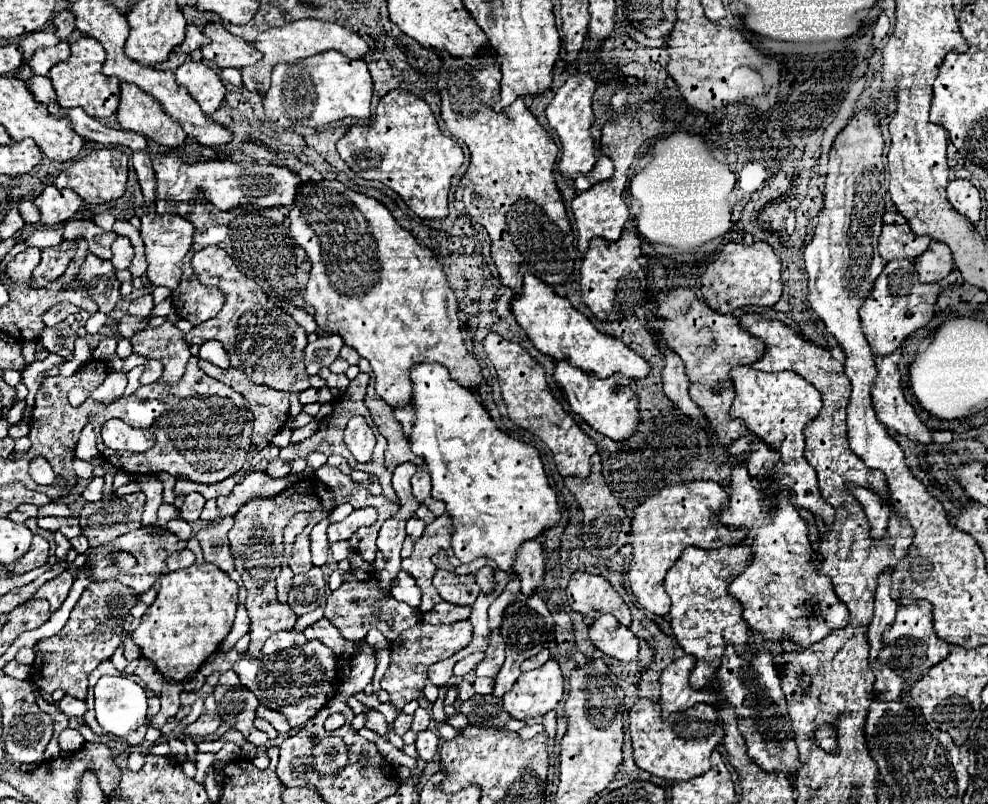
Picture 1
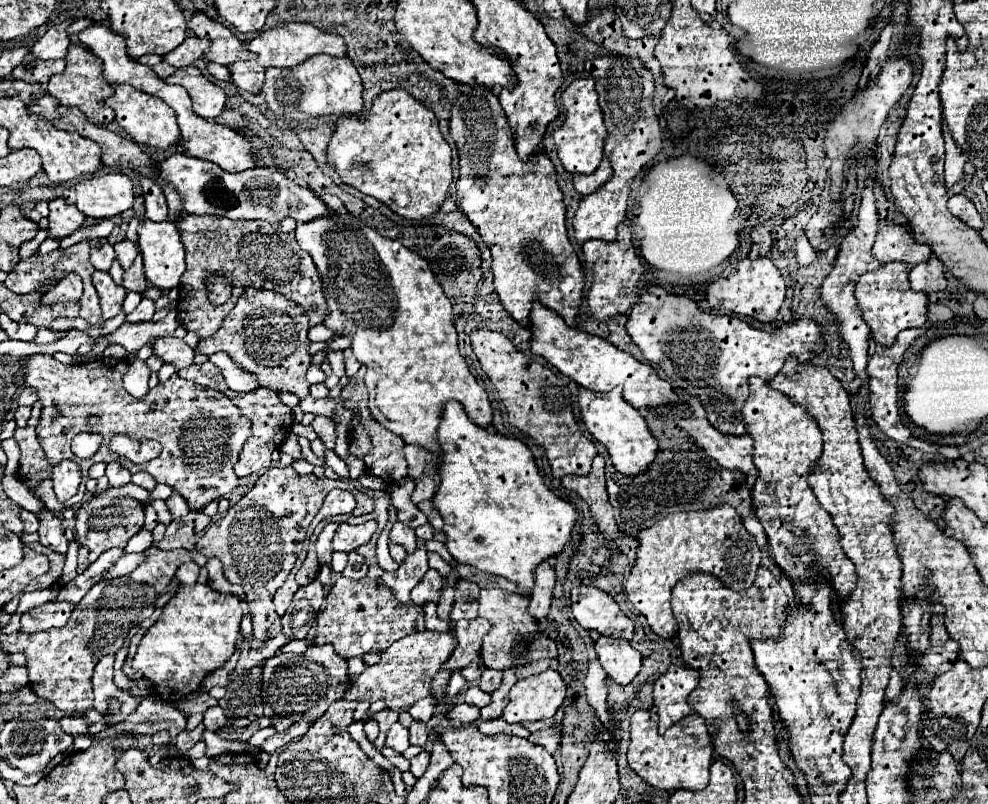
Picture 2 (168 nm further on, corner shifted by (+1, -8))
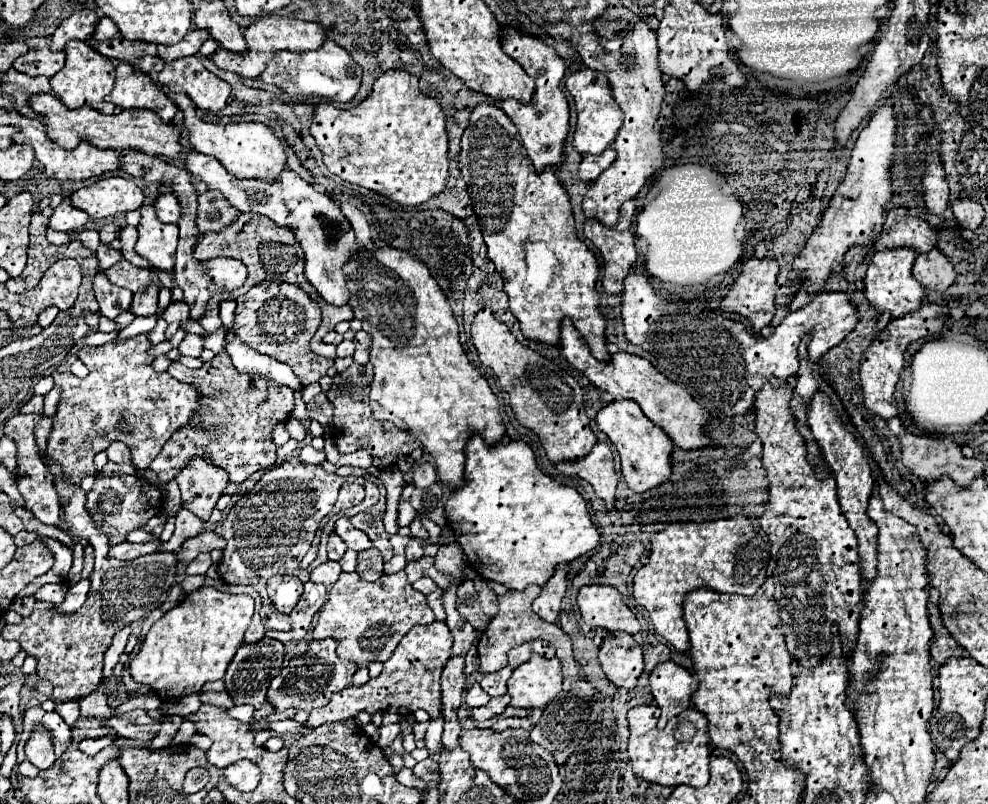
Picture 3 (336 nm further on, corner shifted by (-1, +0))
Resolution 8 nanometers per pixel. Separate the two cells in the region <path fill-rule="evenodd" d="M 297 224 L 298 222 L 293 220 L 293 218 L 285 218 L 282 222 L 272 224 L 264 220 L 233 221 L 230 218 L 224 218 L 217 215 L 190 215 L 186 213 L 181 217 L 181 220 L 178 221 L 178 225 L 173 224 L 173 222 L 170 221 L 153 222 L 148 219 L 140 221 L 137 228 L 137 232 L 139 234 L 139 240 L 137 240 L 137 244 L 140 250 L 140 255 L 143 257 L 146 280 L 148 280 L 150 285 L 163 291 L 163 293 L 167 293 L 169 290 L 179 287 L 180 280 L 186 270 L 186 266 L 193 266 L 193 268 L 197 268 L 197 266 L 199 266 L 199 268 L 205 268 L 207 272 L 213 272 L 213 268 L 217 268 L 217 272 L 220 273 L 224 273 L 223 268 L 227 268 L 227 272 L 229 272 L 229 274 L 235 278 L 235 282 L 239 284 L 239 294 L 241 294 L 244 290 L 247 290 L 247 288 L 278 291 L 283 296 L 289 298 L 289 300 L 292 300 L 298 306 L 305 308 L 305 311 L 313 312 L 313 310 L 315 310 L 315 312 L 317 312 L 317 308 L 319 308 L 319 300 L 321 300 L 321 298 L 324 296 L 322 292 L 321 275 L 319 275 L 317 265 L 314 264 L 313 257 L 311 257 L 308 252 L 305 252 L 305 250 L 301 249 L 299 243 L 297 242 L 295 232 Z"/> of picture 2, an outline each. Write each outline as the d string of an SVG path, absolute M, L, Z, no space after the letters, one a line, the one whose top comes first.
M184 214L181 217L181 220L178 221L178 230L180 230L181 241L183 242L183 246L185 246L186 252L186 266L193 266L193 268L205 268L207 272L213 272L213 268L217 268L217 272L224 273L223 268L227 268L227 272L235 278L235 282L239 284L239 294L241 294L247 288L256 288L256 289L266 289L280 292L283 296L292 300L298 306L302 306L305 308L307 312L317 312L317 308L319 308L319 300L323 298L322 292L322 281L321 275L319 275L317 265L314 264L313 257L311 257L308 252L301 249L299 243L296 239L295 229L297 227L298 222L293 220L293 218L285 218L282 222L272 224L270 222L264 220L236 220L233 221L230 218L224 218L222 216L217 215L190 215Z
M145 219L140 221L137 232L139 234L137 244L140 255L143 257L145 277L148 283L159 288L163 293L179 287L181 277L186 270L186 252L178 225L170 221L153 222Z

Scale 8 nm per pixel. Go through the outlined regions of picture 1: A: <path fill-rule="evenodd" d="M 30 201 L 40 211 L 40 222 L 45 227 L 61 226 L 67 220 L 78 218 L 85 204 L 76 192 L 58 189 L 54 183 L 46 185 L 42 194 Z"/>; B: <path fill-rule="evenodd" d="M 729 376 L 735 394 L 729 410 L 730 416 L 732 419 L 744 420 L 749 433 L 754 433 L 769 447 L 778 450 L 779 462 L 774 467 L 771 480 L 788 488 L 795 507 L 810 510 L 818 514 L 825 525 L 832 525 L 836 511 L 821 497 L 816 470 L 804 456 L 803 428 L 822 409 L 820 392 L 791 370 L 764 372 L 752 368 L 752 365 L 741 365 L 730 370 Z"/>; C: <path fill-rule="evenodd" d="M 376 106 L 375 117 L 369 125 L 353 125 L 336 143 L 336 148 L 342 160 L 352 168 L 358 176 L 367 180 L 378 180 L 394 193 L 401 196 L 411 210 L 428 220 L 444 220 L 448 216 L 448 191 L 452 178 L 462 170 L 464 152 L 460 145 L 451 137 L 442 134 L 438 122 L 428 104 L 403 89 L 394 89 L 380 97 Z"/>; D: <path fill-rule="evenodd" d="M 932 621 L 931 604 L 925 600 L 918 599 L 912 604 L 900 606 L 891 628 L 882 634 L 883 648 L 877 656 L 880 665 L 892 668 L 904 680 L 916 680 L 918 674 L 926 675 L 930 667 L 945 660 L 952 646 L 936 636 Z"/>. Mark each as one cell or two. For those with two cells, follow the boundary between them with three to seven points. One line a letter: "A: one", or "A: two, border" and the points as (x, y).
A: one
B: one
C: one
D: one

